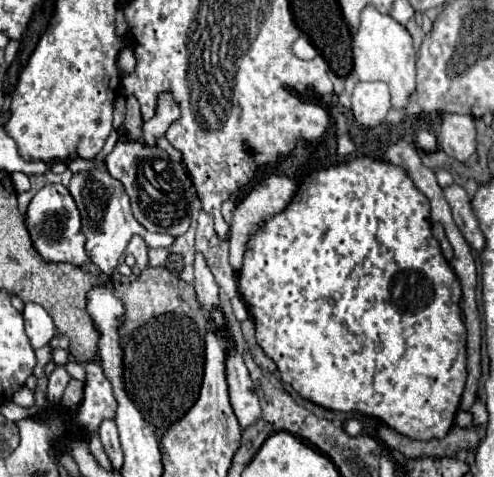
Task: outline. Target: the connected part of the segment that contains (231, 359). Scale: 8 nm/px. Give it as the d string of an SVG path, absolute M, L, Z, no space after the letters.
M231 345L227 349L227 359L225 359L225 375L227 375L227 385L229 385L229 397L231 397L231 407L239 419L239 425L251 425L257 421L261 415L261 407L257 401L257 393L253 389L253 381L249 377L249 371L235 349Z

